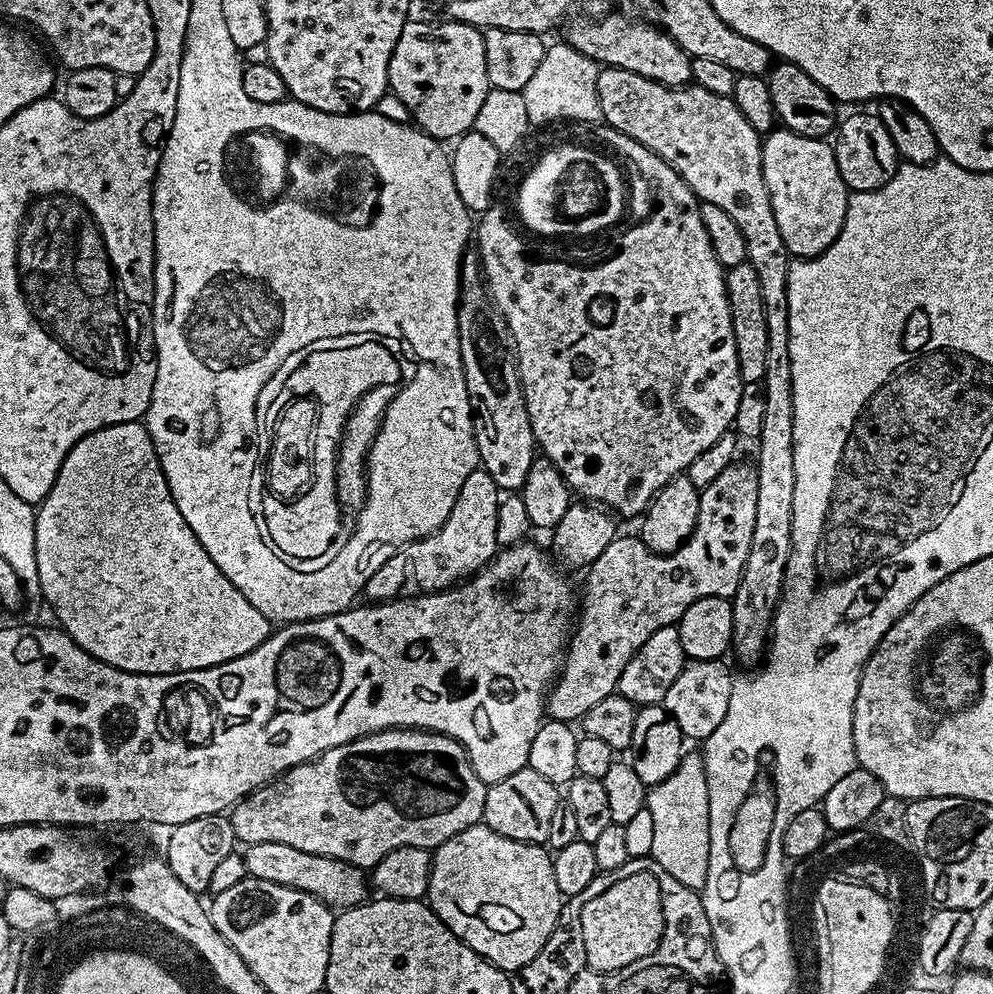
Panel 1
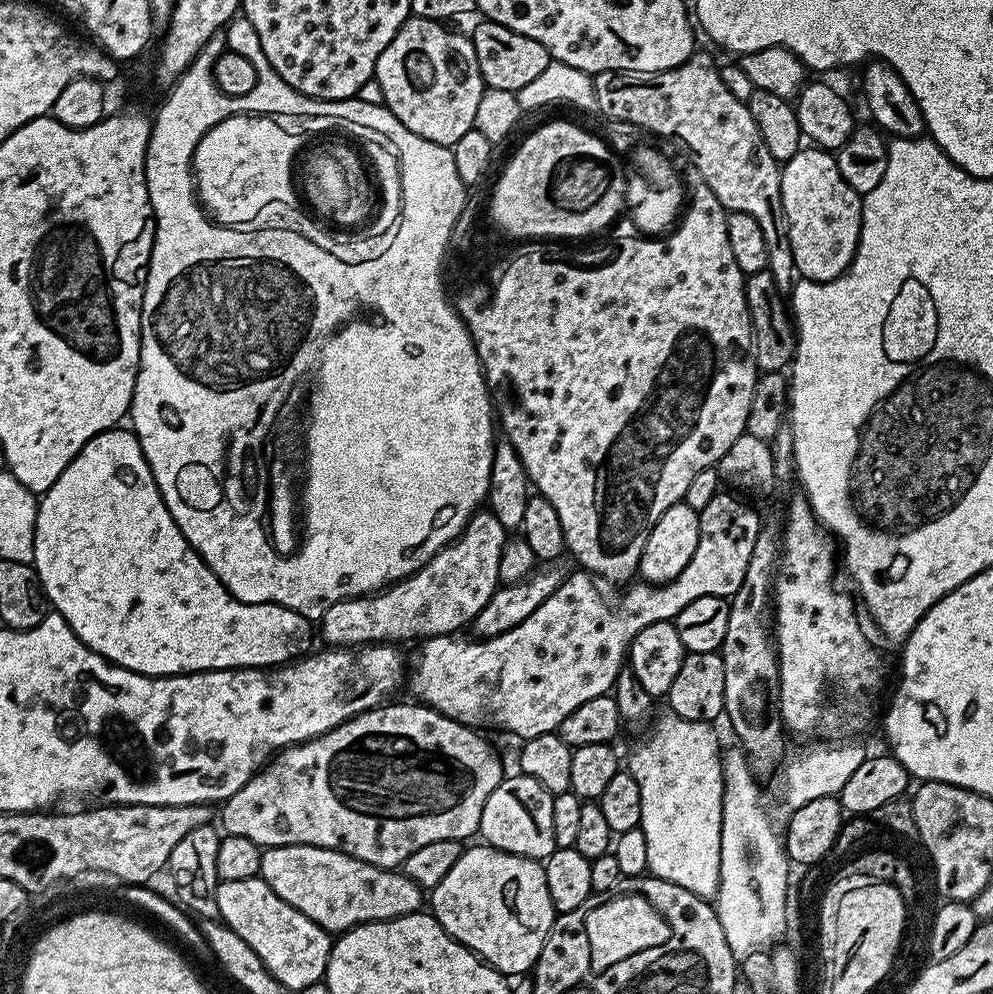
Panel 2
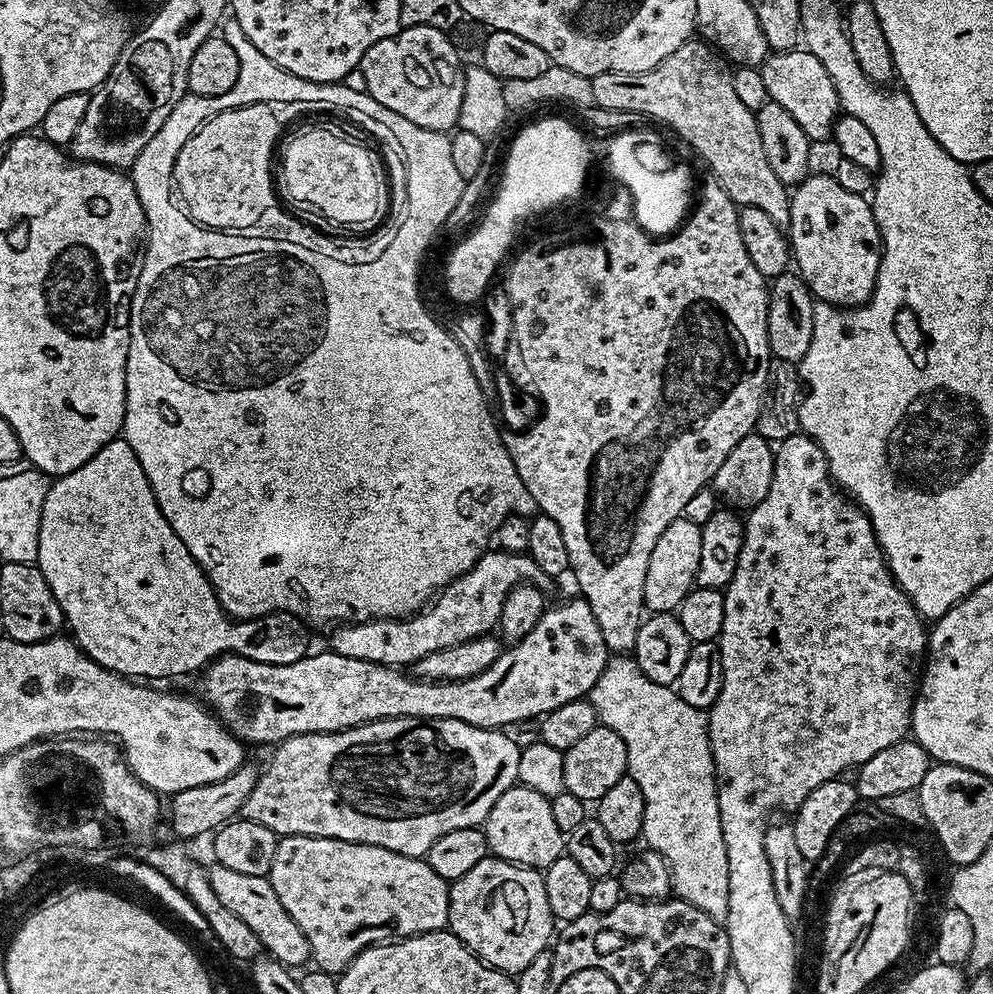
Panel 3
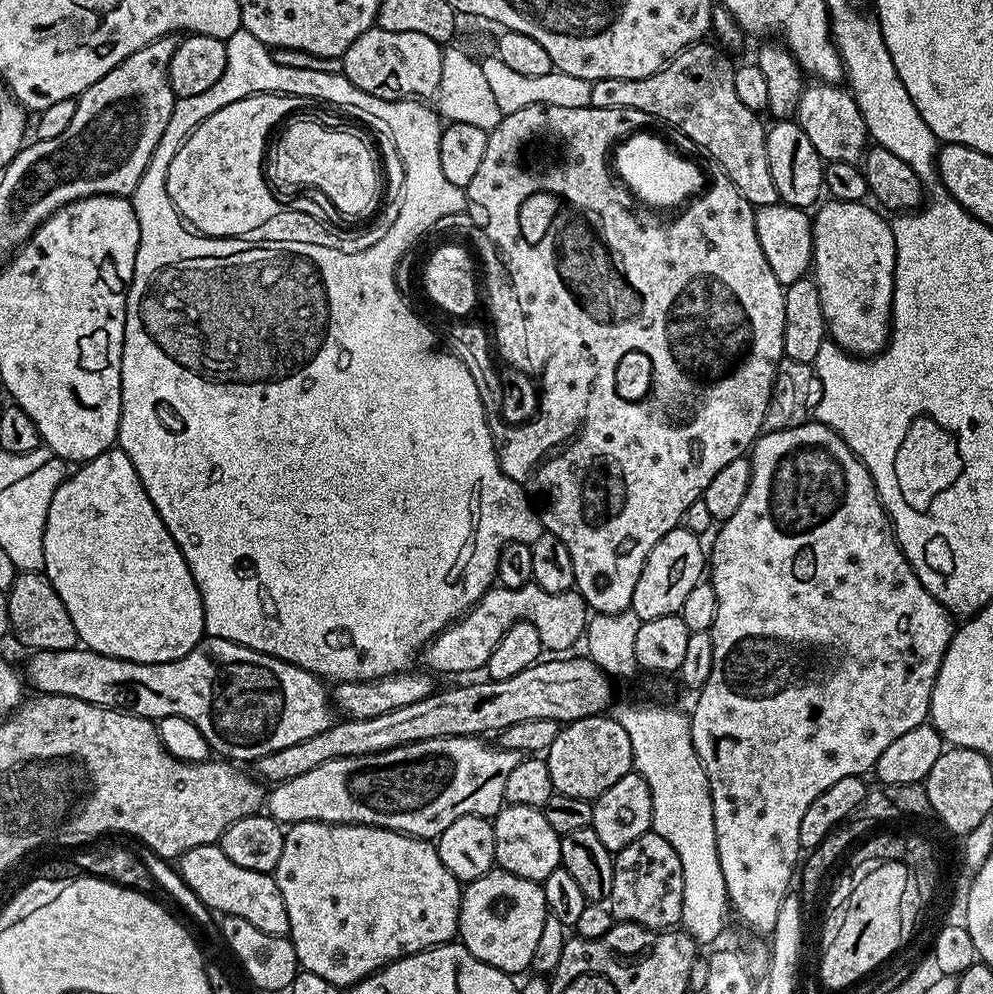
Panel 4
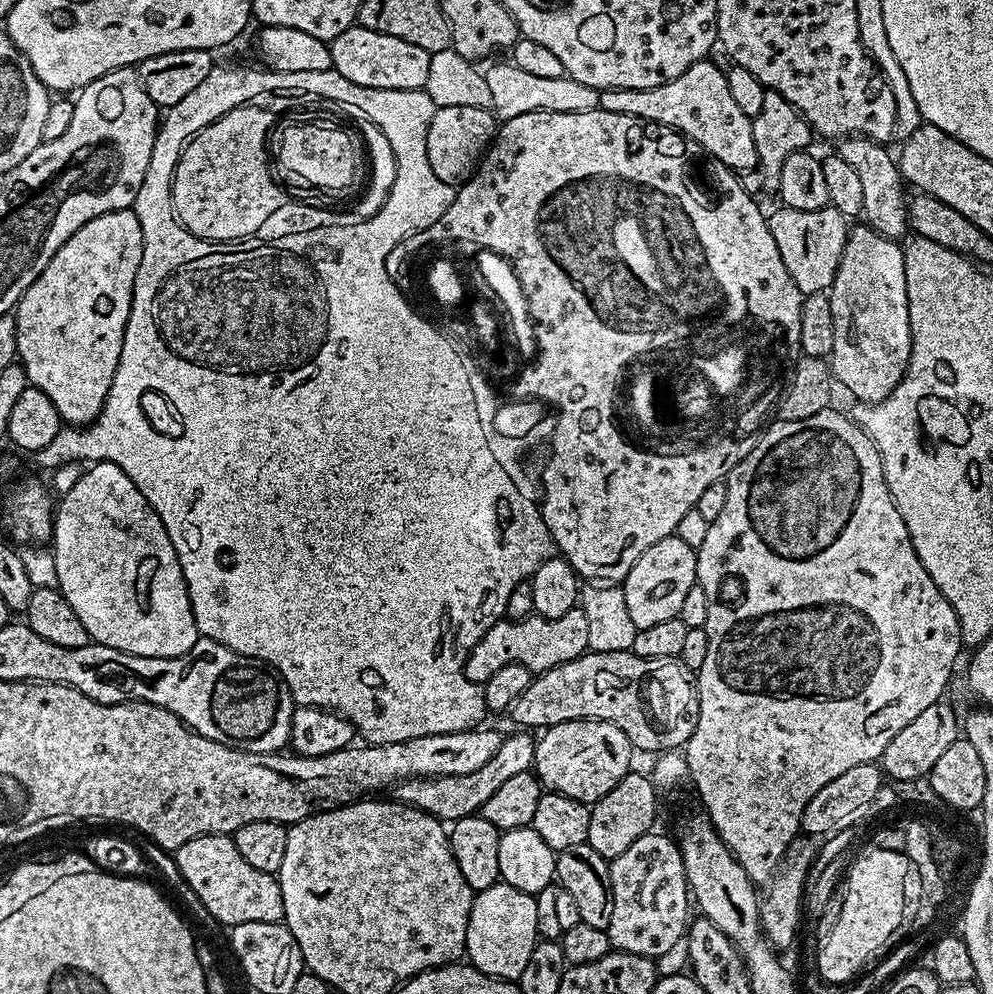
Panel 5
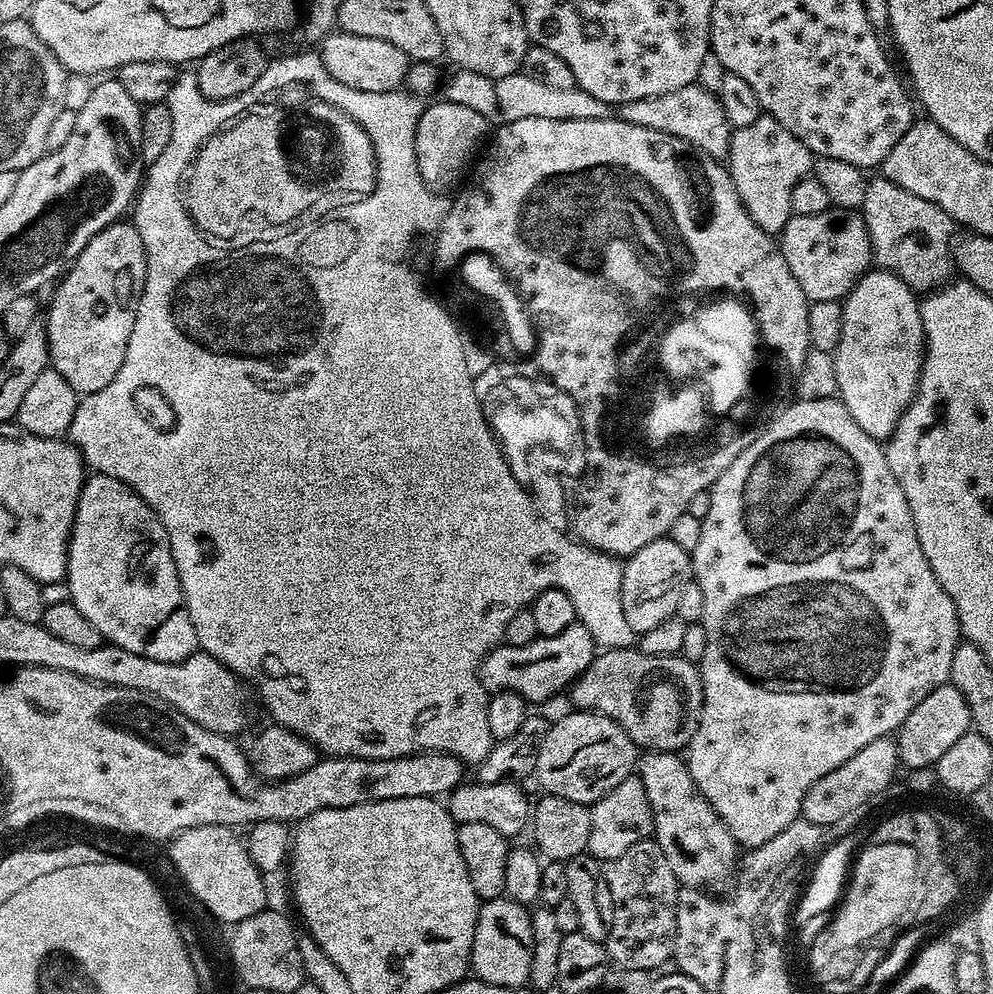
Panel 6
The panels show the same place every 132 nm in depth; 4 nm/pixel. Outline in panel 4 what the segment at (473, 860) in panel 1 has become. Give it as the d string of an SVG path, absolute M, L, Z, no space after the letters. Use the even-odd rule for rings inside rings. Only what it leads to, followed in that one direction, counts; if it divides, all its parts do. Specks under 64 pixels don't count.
M493 870L463 885L458 936L474 958L494 966L499 972L517 974L531 965L547 917L544 889L539 883Z

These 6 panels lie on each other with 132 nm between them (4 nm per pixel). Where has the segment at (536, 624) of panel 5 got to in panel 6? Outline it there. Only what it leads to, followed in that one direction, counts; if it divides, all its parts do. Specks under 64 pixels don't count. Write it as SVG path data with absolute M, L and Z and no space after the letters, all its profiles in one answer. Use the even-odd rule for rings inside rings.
M579 622L566 626L562 634L553 636L537 636L534 642L526 646L510 646L501 643L489 652L487 658L480 664L480 680L488 693L513 692L536 706L560 691L571 689L580 675L590 666L590 662L598 655L598 645Z

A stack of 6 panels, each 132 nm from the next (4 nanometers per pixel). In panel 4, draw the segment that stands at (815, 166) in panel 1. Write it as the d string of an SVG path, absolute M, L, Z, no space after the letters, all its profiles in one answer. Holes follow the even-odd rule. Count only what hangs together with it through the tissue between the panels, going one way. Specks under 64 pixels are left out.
M829 199L827 203L821 203L815 209L812 222L812 268L818 286L818 298L822 298L824 326L831 343L838 345L848 355L871 358L887 348L892 331L892 299L896 269L892 226L887 219L884 221L879 216L881 213L871 203L842 202L833 199Z

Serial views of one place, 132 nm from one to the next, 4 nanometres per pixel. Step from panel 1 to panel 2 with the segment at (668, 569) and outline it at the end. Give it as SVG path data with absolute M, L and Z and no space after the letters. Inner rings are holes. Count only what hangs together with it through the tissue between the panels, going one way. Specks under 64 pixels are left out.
M721 490L717 492L714 498L710 498L710 502L699 513L700 514L700 533L698 534L698 550L694 550L694 558L690 558L686 570L682 570L682 574L678 574L678 578L674 578L665 584L649 584L647 582L632 582L627 585L628 588L621 594L620 600L612 601L604 597L604 592L599 588L601 585L589 573L583 570L576 570L576 573L569 575L563 582L562 586L558 586L558 590L554 590L554 594L550 594L550 598L546 598L546 602L542 602L542 606L538 606L538 610L534 610L534 614L530 614L530 618L526 618L518 626L514 626L510 630L506 630L506 634L498 634L489 640L481 640L479 638L467 638L468 640L456 640L455 635L451 636L429 636L423 641L424 644L420 648L420 653L413 660L410 660L410 667L406 672L406 688L413 692L415 699L421 704L427 704L428 707L440 712L443 716L449 716L452 720L457 720L460 724L469 726L481 726L480 724L496 723L498 727L505 728L508 732L520 736L521 741L530 738L538 738L538 734L546 734L547 732L556 732L560 727L562 718L566 718L574 710L578 710L578 706L582 706L582 702L590 702L590 698L598 698L599 696L609 695L616 687L616 679L620 677L620 669L625 667L628 649L632 647L632 640L638 634L638 630L646 630L646 626L652 626L654 622L662 622L663 620L675 621L678 614L682 614L682 610L686 610L686 606L690 606L690 602L694 602L697 598L706 598L707 596L723 596L731 598L736 593L738 586L742 586L742 578L746 578L746 566L750 566L750 554L754 554L754 542L758 542L758 534L762 527L760 516L748 504L743 504L736 496L731 496L731 491Z

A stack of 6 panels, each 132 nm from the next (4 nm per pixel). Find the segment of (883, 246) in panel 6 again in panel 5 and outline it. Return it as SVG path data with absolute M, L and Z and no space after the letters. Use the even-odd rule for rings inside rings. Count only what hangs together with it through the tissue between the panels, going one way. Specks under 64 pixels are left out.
M850 136L841 139L838 144L838 155L846 158L849 166L854 166L858 179L862 185L864 207L862 216L867 227L875 232L881 232L887 240L899 241L900 235L909 231L908 201L906 199L905 181L902 179L897 161L888 152L884 152L885 145L880 142L867 140L864 136Z

